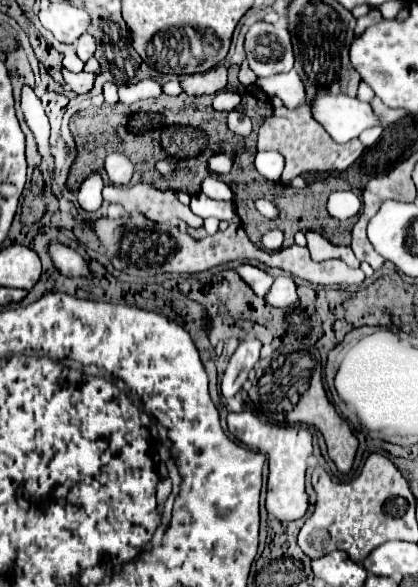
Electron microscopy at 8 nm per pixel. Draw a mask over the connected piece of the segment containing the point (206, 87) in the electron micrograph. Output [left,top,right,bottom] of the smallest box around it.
[181,65,227,97]

